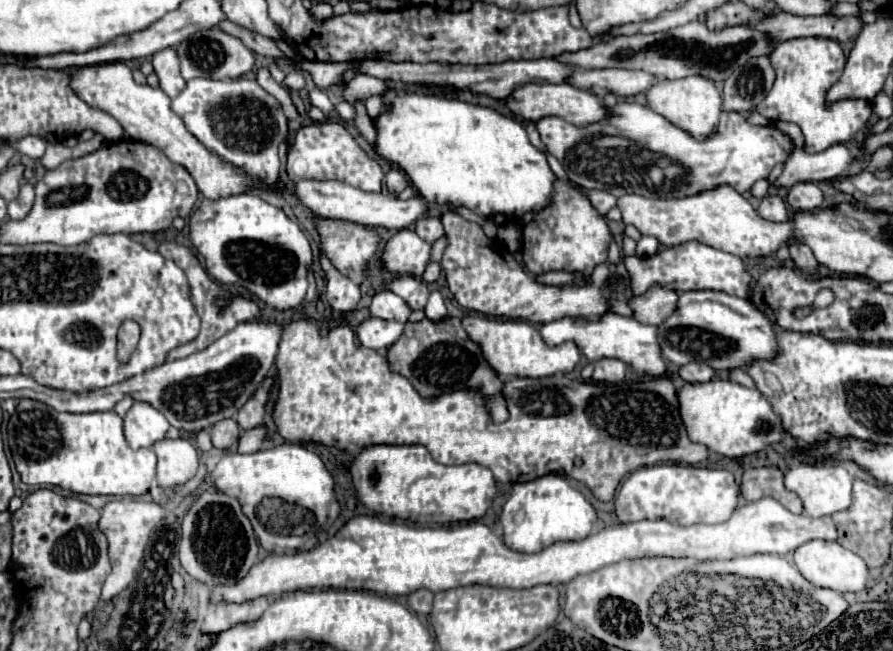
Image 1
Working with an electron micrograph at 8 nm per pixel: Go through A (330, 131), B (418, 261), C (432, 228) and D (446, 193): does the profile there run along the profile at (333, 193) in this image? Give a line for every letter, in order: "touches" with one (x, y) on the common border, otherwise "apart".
A: touches (342, 181)
B: touches (402, 229)
C: touches (416, 220)
D: touches (422, 197)

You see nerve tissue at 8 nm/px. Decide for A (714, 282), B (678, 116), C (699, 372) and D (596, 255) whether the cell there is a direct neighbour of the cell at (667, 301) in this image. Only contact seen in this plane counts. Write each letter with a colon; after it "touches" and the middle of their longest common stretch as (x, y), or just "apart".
A: touches (657, 285)
B: apart
C: apart
D: apart

